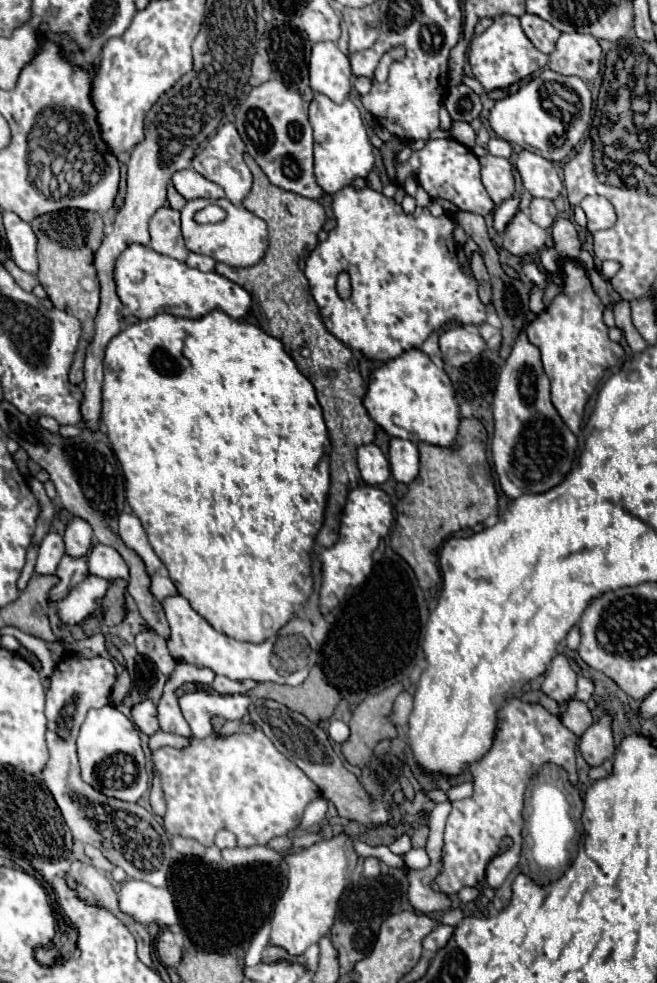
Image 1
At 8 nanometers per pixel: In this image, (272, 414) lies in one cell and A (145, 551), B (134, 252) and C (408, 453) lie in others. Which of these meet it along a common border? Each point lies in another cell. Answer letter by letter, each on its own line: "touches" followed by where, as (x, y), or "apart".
A: touches (147, 538)
B: touches (193, 319)
C: apart

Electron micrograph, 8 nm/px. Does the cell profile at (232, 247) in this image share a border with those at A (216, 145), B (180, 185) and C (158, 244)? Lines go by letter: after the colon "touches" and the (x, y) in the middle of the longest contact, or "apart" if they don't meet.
A: touches (232, 202)
B: touches (206, 197)
C: touches (182, 233)

